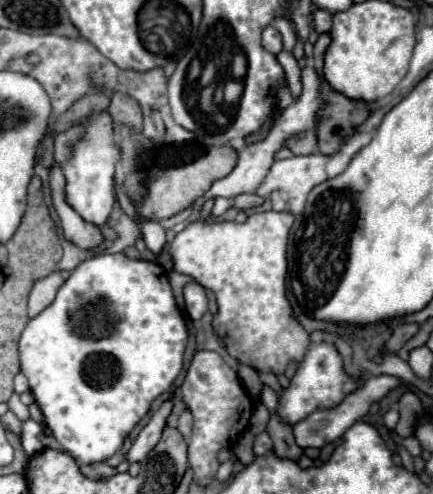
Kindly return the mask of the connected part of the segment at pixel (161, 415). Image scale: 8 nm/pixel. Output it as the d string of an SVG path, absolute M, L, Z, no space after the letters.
M164 400L162 406L152 414L150 422L140 430L136 442L132 444L130 452L128 452L128 462L138 462L138 460L144 460L146 454L158 444L160 436L162 436L162 430L166 426L166 420L172 412L172 400Z

